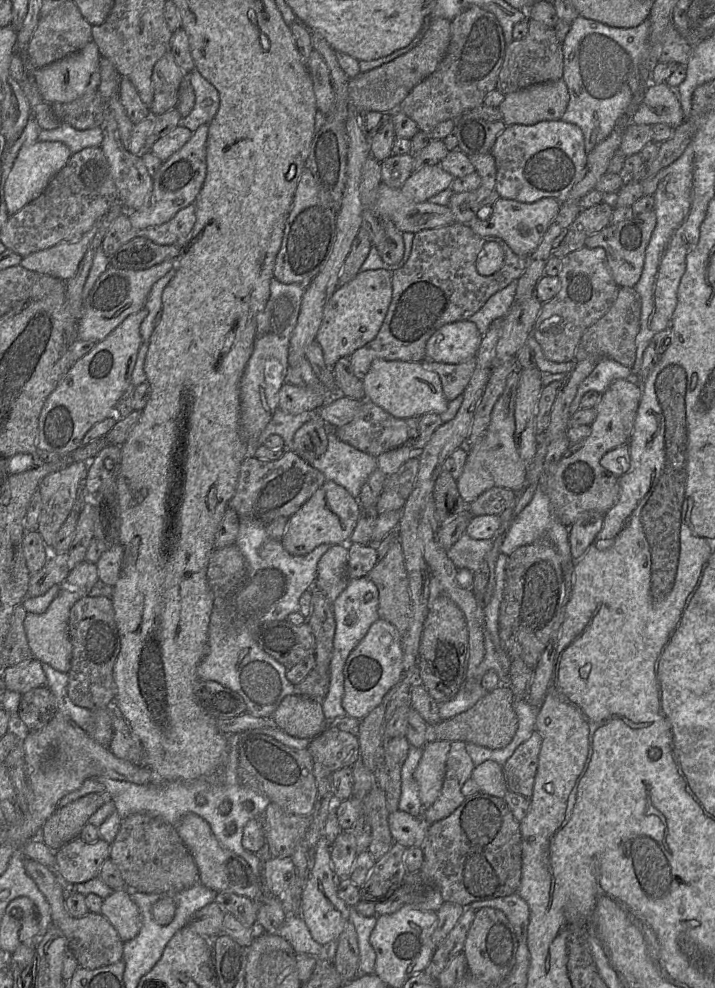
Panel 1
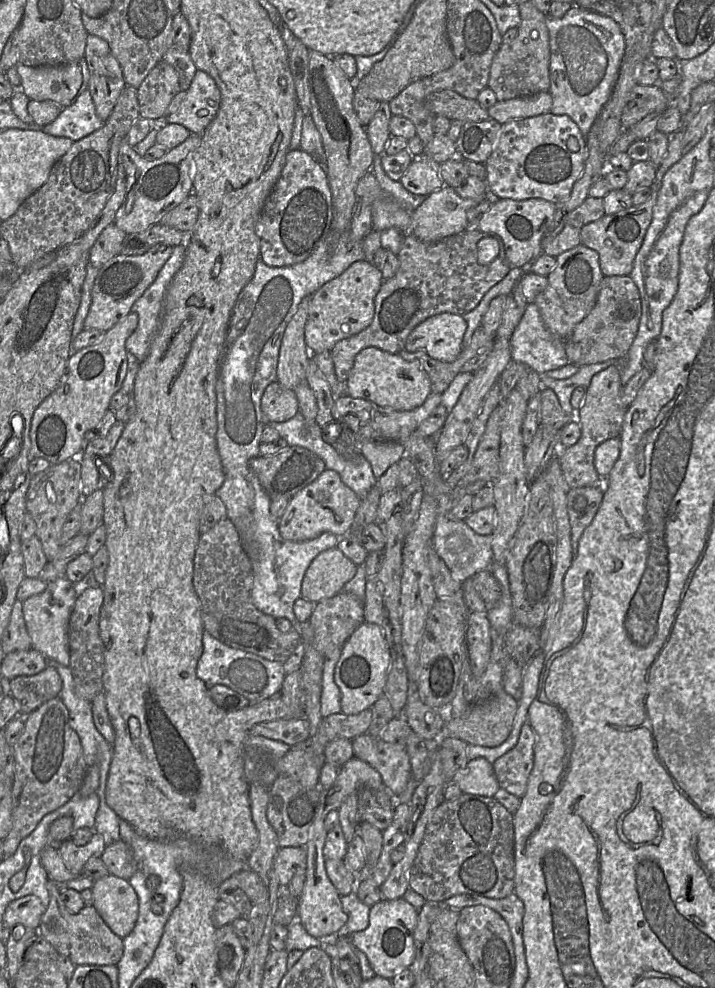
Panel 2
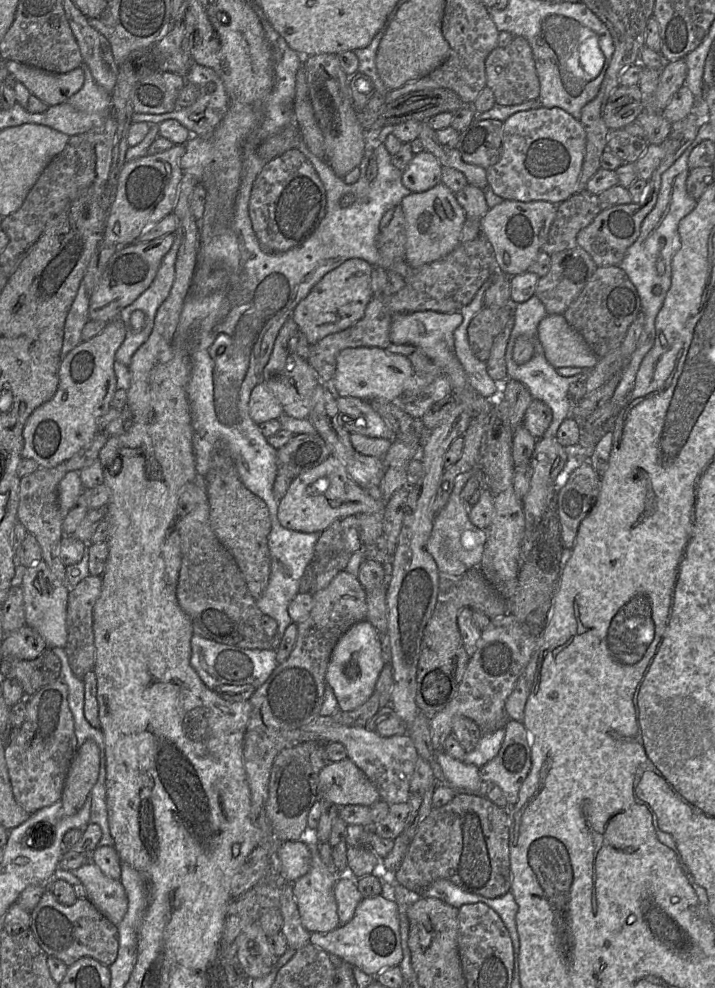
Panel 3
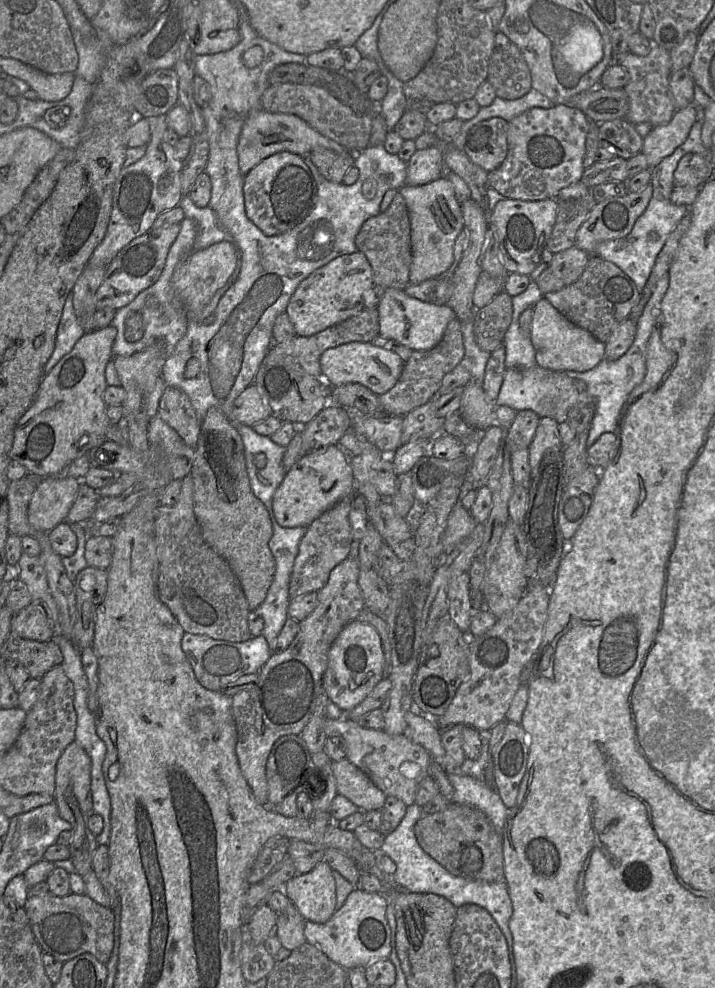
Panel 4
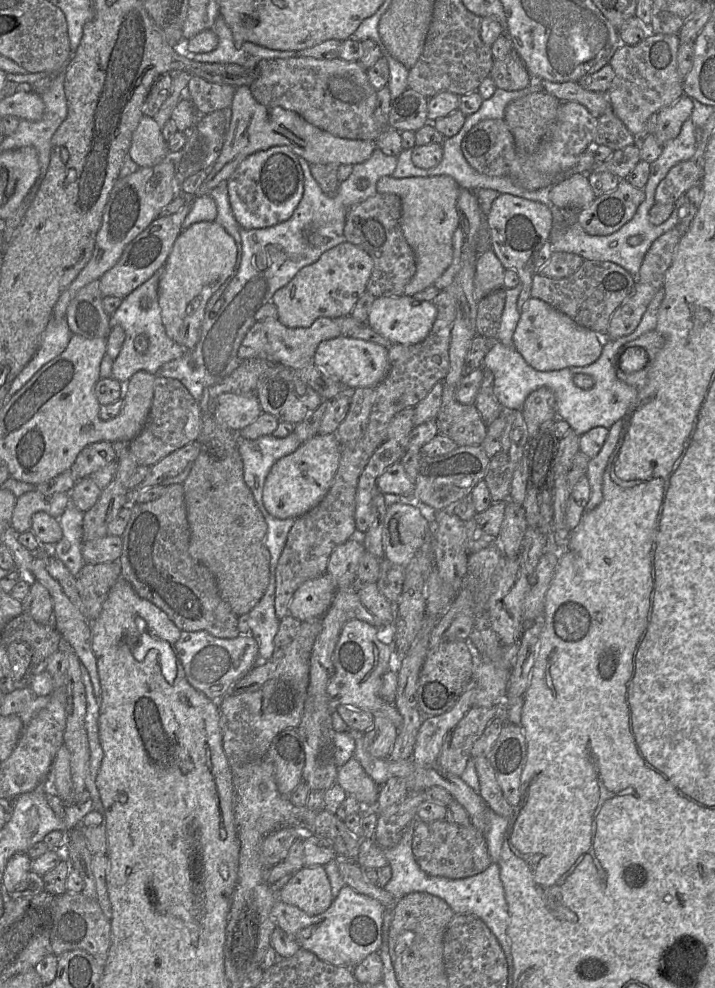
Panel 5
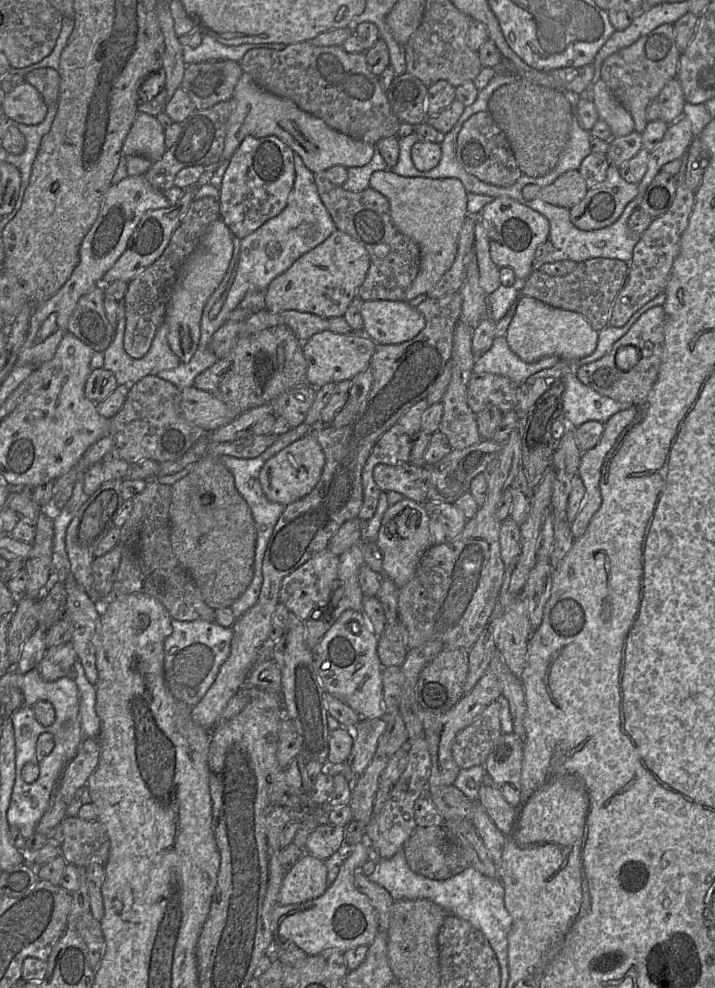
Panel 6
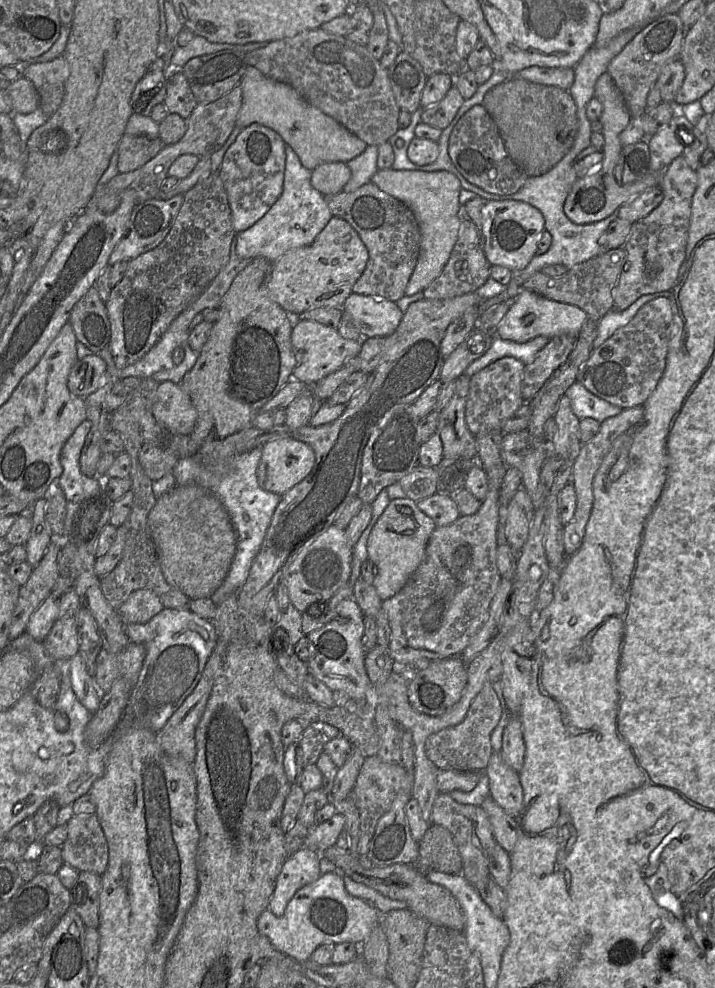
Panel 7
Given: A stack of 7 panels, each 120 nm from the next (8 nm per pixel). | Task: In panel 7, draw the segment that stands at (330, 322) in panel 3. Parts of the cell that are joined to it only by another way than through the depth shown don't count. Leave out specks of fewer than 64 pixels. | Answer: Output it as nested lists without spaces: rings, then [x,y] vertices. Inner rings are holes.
[[[332,216],[310,245],[291,249],[273,263],[269,296],[291,316],[316,308],[342,309],[368,258],[357,232],[342,218]]]

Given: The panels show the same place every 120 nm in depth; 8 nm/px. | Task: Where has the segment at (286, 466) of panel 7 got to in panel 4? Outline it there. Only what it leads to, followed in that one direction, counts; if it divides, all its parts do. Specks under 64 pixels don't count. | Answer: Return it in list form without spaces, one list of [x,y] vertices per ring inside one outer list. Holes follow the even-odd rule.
[[[338,445],[305,454],[289,471],[273,496],[273,513],[282,527],[308,527],[341,499],[355,497],[350,455]]]

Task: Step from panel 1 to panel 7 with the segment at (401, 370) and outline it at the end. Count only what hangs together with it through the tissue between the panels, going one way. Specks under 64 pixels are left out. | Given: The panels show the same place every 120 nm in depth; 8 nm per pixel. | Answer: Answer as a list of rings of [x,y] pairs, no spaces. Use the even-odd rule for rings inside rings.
[[[296,319],[291,333],[291,343],[297,358],[292,378],[308,385],[315,385],[335,372],[350,358],[358,356],[361,340],[343,338],[336,329],[307,319]]]

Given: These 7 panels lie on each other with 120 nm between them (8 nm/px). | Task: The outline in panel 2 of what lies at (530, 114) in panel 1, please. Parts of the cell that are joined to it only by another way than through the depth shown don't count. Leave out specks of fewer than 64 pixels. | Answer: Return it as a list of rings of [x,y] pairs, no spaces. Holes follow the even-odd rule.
[[[545,91],[505,101],[497,101],[487,111],[491,119],[504,124],[511,120],[550,113],[551,107],[552,96],[549,91]]]

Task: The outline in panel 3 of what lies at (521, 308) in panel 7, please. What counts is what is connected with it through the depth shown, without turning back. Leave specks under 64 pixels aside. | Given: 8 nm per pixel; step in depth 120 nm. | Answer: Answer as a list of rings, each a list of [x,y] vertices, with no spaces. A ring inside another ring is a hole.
[[[547,314],[540,321],[538,340],[546,360],[554,368],[576,367],[591,370],[600,359],[562,314]]]

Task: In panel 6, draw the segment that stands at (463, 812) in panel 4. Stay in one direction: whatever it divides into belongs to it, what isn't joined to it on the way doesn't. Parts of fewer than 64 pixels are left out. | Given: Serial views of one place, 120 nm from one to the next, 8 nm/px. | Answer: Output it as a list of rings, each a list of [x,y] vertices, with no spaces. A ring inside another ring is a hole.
[[[417,826],[406,842],[404,852],[410,869],[430,879],[446,880],[471,867],[462,847],[451,841],[441,826]]]

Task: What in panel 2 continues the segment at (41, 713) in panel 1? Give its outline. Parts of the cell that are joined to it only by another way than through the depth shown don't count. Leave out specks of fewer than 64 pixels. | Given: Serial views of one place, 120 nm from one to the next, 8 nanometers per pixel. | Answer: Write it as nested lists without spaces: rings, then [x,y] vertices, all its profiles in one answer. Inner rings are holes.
[[[46,666],[33,676],[17,676],[9,681],[18,715],[25,717],[43,703],[59,696],[62,682],[55,668]]]

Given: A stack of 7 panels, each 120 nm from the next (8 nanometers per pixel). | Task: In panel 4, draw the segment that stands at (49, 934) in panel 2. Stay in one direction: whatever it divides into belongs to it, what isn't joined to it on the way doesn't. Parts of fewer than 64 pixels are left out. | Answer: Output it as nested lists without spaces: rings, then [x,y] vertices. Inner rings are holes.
[[[51,893],[29,895],[24,905],[34,938],[42,953],[64,963],[80,954],[90,953],[106,965],[114,945],[114,915],[86,894],[70,893],[63,897]]]

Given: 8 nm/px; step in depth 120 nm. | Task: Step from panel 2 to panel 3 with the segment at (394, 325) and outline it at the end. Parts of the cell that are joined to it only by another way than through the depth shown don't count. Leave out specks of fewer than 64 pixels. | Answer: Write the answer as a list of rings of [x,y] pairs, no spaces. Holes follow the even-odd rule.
[[[479,235],[471,241],[460,242],[443,258],[413,268],[404,279],[404,288],[397,293],[390,296],[384,296],[382,292],[374,295],[365,309],[364,316],[354,325],[310,345],[307,362],[314,369],[320,381],[330,386],[336,371],[337,356],[343,349],[358,347],[386,349],[391,343],[390,327],[395,316],[420,311],[458,313],[473,300],[480,287],[497,272],[498,264],[493,248],[485,236]]]

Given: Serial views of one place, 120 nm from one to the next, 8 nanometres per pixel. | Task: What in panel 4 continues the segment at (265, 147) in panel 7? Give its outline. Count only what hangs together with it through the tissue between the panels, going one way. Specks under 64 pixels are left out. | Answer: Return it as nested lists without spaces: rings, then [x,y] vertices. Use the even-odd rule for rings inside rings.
[[[282,151],[265,158],[245,175],[243,195],[247,217],[266,236],[275,236],[303,222],[316,203],[317,184],[301,155]]]

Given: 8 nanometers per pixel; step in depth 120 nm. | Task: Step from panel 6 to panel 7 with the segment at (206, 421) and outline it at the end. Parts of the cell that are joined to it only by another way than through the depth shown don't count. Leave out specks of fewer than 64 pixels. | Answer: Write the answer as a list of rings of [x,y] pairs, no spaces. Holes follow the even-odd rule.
[[[160,382],[152,405],[156,420],[180,434],[191,434],[196,420],[195,409],[189,395],[180,384]]]

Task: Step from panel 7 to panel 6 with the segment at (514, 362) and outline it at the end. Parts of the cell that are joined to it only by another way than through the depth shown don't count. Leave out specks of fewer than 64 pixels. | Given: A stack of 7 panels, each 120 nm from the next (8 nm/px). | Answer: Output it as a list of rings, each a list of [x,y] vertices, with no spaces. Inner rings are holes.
[[[472,373],[467,386],[468,407],[477,414],[488,406],[496,406],[505,414],[516,408],[517,388],[507,377],[493,373]]]

